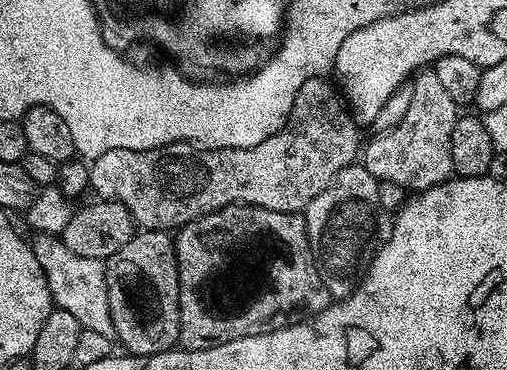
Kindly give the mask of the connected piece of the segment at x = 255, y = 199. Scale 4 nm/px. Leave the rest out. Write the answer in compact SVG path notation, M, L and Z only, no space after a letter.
M318 77L311 81L303 81L303 86L299 88L299 93L293 102L293 108L289 114L289 120L282 125L279 130L267 137L267 141L263 141L259 145L251 145L250 147L211 147L204 148L200 145L191 143L168 143L165 147L156 147L150 151L136 151L135 149L107 149L107 153L103 153L98 159L92 160L89 166L89 185L88 190L97 194L94 195L98 200L108 201L110 203L121 203L129 210L129 215L133 218L134 224L138 228L146 231L167 231L172 232L174 229L180 229L187 226L191 221L195 221L204 215L215 213L224 207L231 207L246 203L247 205L255 205L263 209L275 209L279 213L304 212L305 206L315 197L319 197L319 193L323 193L323 189L327 189L327 185L331 185L334 177L345 167L354 166L356 157L363 147L363 138L359 132L359 124L354 121L350 108L347 106L346 100L339 94L338 88L325 77Z

